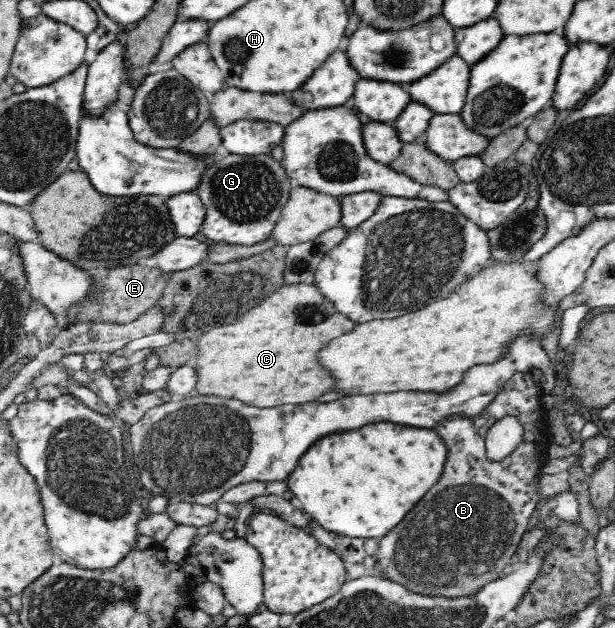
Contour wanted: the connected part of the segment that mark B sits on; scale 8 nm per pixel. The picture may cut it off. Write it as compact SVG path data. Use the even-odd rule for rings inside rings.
M531 371L516 372L498 391L498 394L475 416L454 413L438 421L436 428L442 432L448 447L448 462L442 480L434 484L428 494L394 526L378 544L376 571L378 576L403 586L412 594L437 596L438 598L460 598L473 596L482 586L501 576L510 558L518 550L518 543L524 532L530 529L530 516L534 514L542 494L540 477L546 464L548 448L553 445L552 431L542 421L543 406L540 398L544 395L539 379ZM513 416L524 428L523 442L504 460L494 462L485 454L485 437L495 422Z

